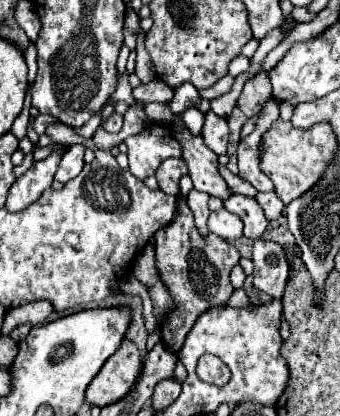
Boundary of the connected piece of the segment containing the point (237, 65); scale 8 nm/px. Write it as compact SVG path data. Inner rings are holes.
M240 54L239 56L235 57L228 66L228 74L236 77L237 75L245 72L250 65L250 60Z

